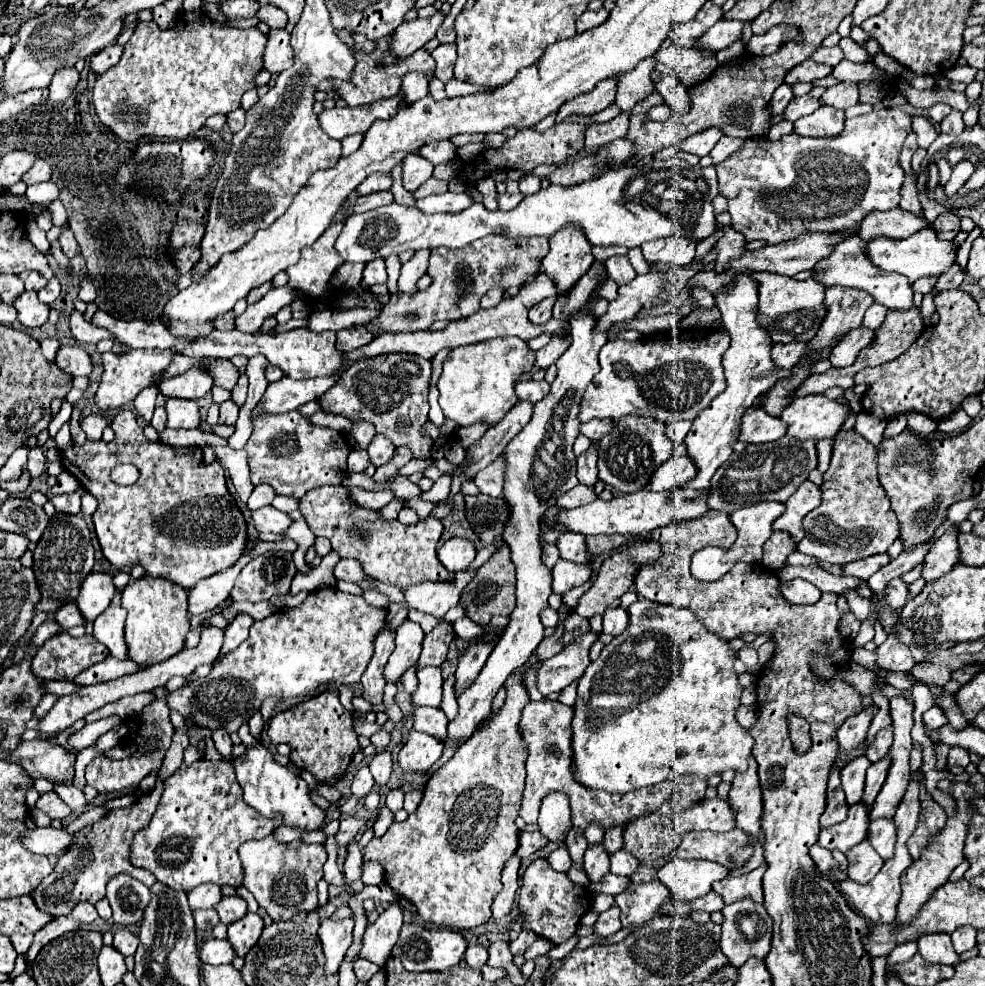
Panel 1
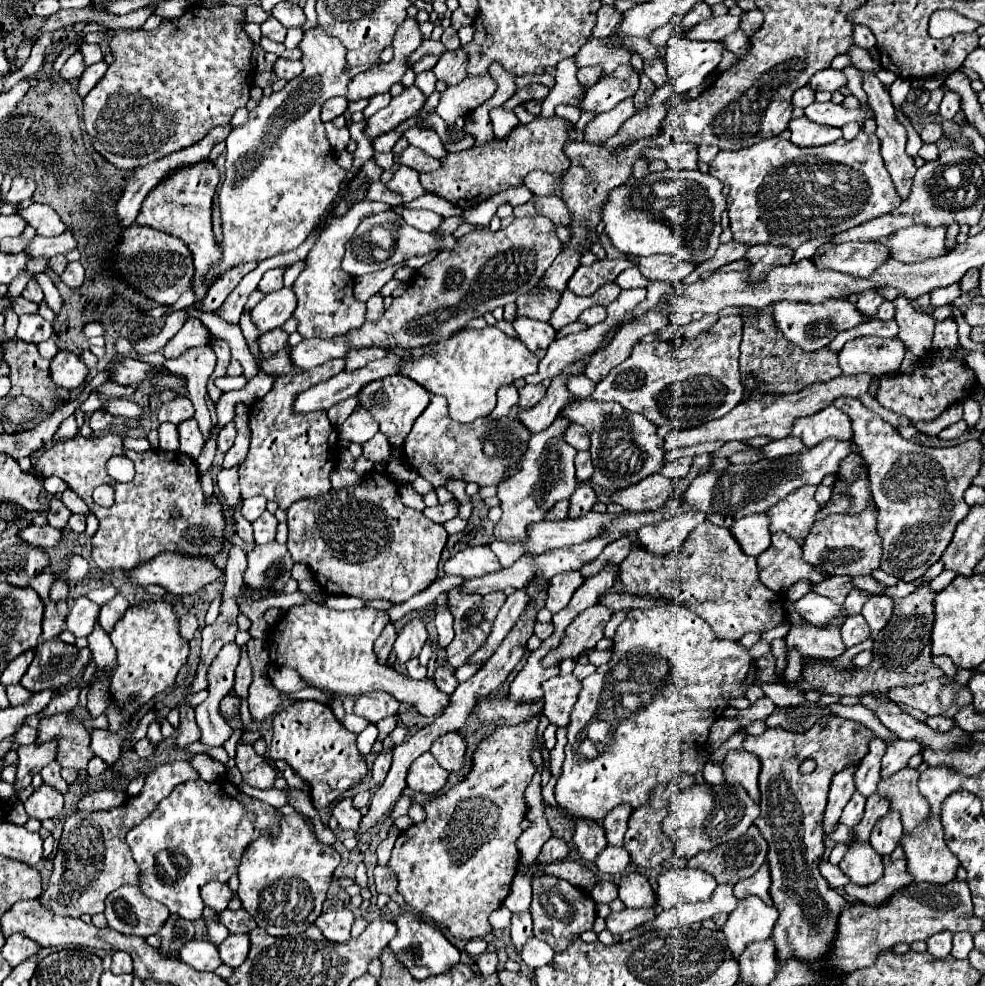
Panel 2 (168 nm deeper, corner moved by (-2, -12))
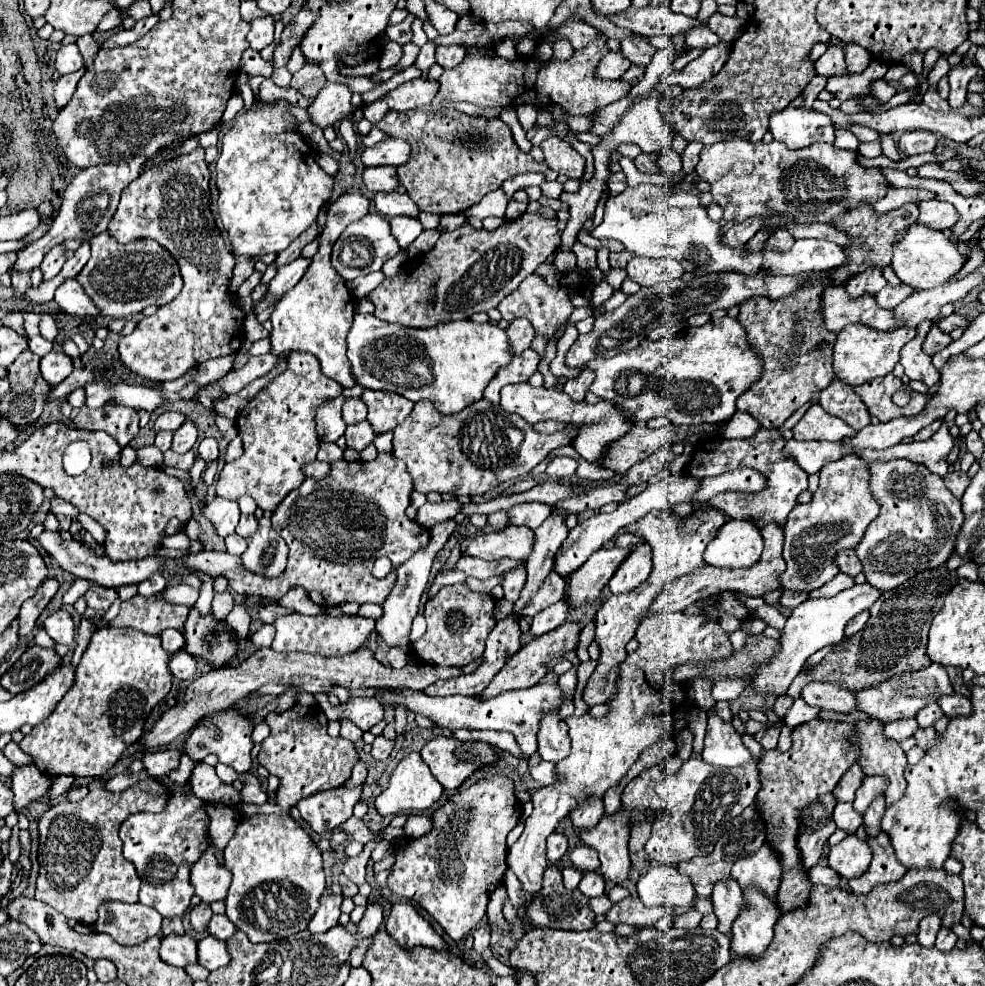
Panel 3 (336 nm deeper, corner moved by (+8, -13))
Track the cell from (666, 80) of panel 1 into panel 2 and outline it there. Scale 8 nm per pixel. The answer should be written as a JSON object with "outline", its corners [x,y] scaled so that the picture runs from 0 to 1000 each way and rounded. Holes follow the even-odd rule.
{"outline":[[[663,61],[663,63],[655,65],[653,73],[665,83],[667,89],[671,89],[673,85],[677,85],[677,73],[675,73],[675,65],[673,65],[673,61]]]}

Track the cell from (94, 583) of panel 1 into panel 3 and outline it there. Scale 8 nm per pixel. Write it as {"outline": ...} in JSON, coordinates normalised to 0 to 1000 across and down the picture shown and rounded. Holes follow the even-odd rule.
{"outline":[[[56,620],[52,626],[46,628],[44,638],[56,652],[72,656],[76,650],[76,632],[68,620]]]}

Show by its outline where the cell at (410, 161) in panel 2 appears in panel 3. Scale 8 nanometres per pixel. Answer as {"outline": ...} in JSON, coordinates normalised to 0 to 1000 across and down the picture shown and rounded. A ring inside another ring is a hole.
{"outline":[[[393,139],[385,143],[383,147],[371,151],[366,157],[366,163],[371,169],[381,169],[381,167],[401,167],[403,169],[415,163],[415,155],[417,155],[415,145]],[[397,163],[409,163],[409,165],[397,165]]]}

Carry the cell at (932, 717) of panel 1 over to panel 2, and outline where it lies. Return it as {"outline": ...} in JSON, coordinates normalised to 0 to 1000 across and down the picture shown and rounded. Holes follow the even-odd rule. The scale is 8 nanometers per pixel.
{"outline":[[[949,726],[949,728],[941,728],[941,734],[947,738],[947,740],[953,740],[953,742],[961,742],[963,738],[968,738],[968,730],[959,728],[959,726]]]}

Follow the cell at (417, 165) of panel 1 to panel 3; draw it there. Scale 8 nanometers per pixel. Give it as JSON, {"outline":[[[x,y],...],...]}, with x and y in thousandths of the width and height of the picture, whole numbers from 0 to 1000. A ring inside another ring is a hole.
{"outline":[[[385,167],[385,169],[371,169],[369,171],[369,186],[375,194],[385,196],[385,194],[401,194],[401,190],[405,188],[403,184],[403,173],[397,167]]]}

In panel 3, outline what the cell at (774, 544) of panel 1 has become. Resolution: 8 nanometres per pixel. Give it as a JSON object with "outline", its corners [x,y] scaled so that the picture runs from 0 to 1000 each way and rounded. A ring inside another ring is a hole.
{"outline":[[[777,532],[773,537],[773,543],[775,543],[775,549],[777,549],[777,557],[775,557],[773,567],[764,575],[760,575],[760,577],[728,577],[728,575],[722,575],[722,573],[714,573],[712,577],[708,577],[708,581],[699,581],[699,585],[689,585],[687,589],[675,593],[675,597],[671,599],[667,610],[663,610],[663,618],[659,618],[659,622],[655,626],[663,624],[663,622],[695,620],[702,612],[706,612],[706,610],[722,603],[722,601],[728,601],[728,599],[742,597],[742,599],[750,599],[750,601],[756,601],[756,603],[762,603],[762,605],[773,605],[779,599],[793,597],[789,587],[797,579],[797,569],[793,565],[795,534],[793,532]]]}

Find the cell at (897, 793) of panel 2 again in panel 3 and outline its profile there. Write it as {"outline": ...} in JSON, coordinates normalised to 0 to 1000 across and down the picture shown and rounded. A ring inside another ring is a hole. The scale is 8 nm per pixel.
{"outline":[[[886,727],[868,733],[870,749],[874,754],[870,774],[874,776],[878,786],[898,786],[903,790],[903,798],[898,800],[898,812],[901,816],[907,816],[919,804],[921,794],[917,782],[921,778],[921,770],[911,752],[898,749],[896,737],[898,735]]]}

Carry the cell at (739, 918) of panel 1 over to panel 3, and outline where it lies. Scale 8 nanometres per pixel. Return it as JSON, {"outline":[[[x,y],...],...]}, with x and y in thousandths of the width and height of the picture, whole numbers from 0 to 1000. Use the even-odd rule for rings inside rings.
{"outline":[[[736,889],[736,894],[728,894],[728,898],[724,898],[722,914],[724,914],[724,926],[730,932],[728,942],[740,948],[748,926],[752,926],[752,922],[756,920],[752,900],[748,898],[748,894],[744,894],[744,889]]]}

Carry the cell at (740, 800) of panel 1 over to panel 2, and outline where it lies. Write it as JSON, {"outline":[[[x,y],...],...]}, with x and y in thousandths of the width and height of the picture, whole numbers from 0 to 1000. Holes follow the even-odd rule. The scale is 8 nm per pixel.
{"outline":[[[740,761],[732,779],[734,779],[736,791],[742,793],[742,797],[752,795],[752,799],[756,799],[756,803],[762,807],[762,811],[771,813],[769,787],[771,787],[773,775],[766,765],[756,763],[756,761]]]}

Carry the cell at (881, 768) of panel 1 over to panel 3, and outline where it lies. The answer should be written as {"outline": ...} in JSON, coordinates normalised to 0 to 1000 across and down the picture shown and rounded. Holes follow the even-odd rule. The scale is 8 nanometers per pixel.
{"outline":[[[923,727],[923,729],[915,729],[915,731],[907,731],[907,733],[901,733],[898,735],[898,747],[903,749],[909,749],[909,752],[917,752],[921,747],[925,747],[931,739],[931,729],[929,727]]]}

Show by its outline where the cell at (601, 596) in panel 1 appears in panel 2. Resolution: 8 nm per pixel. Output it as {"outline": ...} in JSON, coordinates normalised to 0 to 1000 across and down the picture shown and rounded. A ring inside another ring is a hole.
{"outline":[[[604,613],[596,617],[592,623],[588,623],[576,637],[576,645],[572,647],[570,655],[561,659],[551,673],[559,675],[563,671],[570,671],[574,667],[586,667],[592,659],[602,657],[612,647],[612,637],[622,625],[622,619],[614,613]]]}

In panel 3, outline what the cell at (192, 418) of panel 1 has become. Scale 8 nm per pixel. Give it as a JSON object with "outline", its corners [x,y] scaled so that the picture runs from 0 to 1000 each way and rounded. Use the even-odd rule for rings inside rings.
{"outline":[[[188,427],[176,441],[176,457],[178,459],[190,459],[192,455],[196,455],[196,451],[200,449],[200,433],[196,427]]]}

